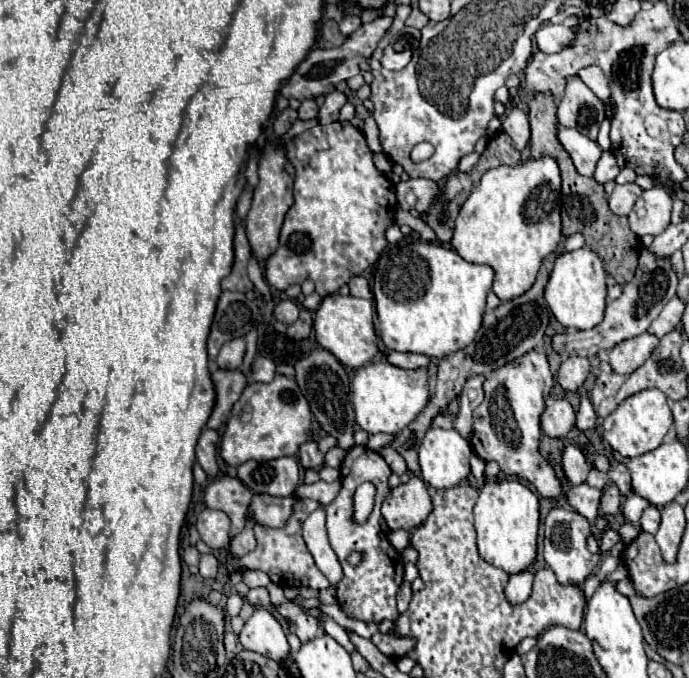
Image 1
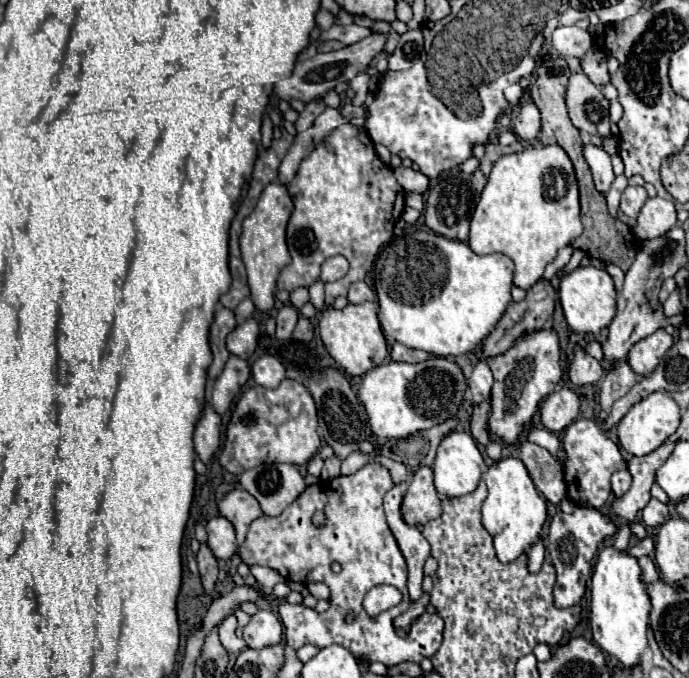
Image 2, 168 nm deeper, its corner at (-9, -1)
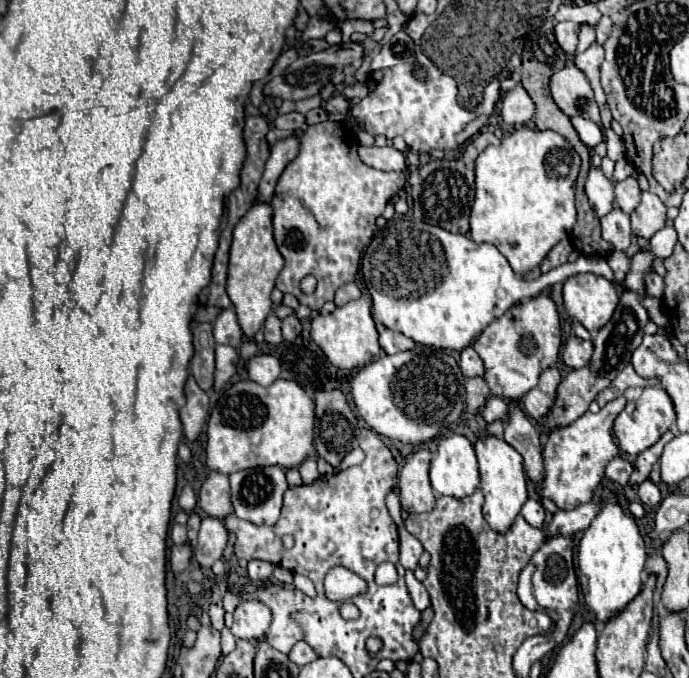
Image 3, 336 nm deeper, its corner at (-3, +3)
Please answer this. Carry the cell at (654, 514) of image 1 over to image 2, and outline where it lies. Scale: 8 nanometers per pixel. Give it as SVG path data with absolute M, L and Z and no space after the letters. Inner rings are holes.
M652 498L652 500L646 504L646 508L642 510L642 522L644 522L646 526L650 526L650 528L662 526L668 516L670 516L670 514L668 514L666 504L662 504L662 502L654 500L654 498Z

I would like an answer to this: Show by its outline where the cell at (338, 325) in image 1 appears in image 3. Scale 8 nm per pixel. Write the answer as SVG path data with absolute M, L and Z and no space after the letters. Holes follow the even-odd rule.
M358 298L344 306L338 306L328 316L316 314L312 318L312 340L320 346L320 350L326 354L330 364L334 364L336 368L352 370L358 366L366 366L380 354L378 332L376 332L376 324L372 320L370 308L372 308L370 300Z

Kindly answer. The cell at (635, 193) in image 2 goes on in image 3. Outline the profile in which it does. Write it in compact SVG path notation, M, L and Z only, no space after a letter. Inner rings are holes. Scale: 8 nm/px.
M628 176L626 180L622 182L616 182L614 184L614 196L616 196L616 206L630 214L634 212L634 208L640 204L640 188L638 188L638 182L634 176Z

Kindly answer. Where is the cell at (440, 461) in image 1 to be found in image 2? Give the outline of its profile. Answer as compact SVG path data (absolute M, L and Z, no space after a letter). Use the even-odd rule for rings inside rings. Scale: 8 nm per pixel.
M450 432L438 446L432 466L434 486L442 496L464 496L476 490L484 470L482 454L470 434Z

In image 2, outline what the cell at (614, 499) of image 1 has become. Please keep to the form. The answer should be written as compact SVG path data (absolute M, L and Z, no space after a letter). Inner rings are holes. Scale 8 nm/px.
M620 470L612 474L612 492L616 498L622 498L630 490L630 480L632 476L628 470Z

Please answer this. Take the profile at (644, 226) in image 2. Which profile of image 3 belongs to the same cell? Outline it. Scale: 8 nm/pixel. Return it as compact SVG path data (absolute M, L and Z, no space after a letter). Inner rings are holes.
M642 192L642 202L630 214L630 222L636 236L650 240L666 224L666 206L656 194Z

